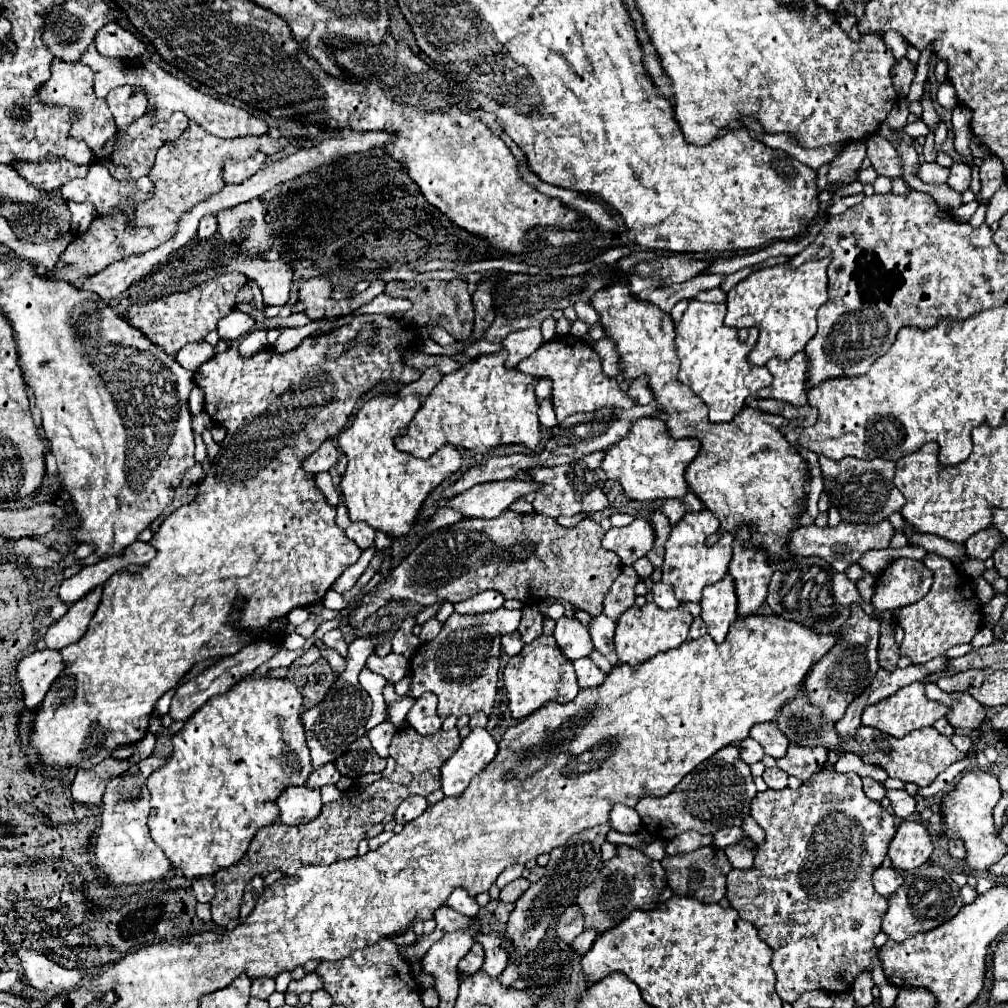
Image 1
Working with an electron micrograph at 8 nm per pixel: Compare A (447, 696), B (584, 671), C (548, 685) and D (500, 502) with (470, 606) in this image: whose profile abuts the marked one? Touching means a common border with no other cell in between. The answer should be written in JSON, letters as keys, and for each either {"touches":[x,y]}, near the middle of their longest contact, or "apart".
{"A":{"touches":[476,613]},"B":"apart","C":"apart","D":"apart"}

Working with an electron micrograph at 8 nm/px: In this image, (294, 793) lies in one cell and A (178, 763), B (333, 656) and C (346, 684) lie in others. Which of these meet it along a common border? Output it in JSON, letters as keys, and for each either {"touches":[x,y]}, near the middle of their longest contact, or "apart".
{"A":{"touches":[278,795]},"B":"apart","C":"apart"}

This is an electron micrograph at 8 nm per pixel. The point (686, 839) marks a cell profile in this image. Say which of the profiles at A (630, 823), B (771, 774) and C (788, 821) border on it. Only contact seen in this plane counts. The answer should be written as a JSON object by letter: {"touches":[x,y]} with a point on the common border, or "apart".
{"A":"apart","B":"apart","C":"apart"}

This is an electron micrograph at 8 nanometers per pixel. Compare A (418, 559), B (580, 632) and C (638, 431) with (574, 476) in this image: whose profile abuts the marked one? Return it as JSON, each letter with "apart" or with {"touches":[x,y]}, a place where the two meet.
{"A":{"touches":[544,514]},"B":"apart","C":{"touches":[603,469]}}

